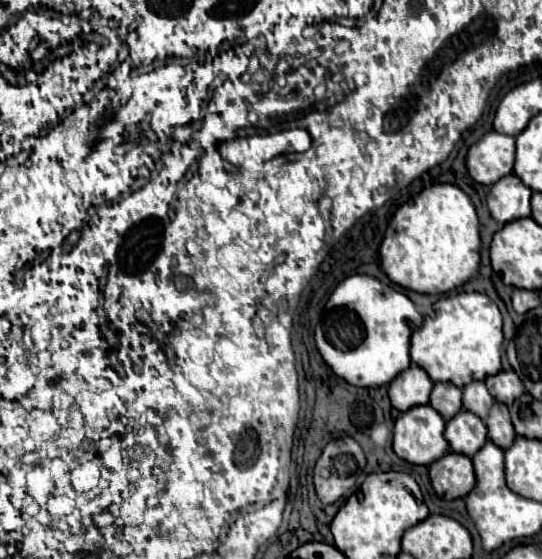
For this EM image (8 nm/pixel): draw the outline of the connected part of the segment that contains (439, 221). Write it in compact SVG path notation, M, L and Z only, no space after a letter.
M450 183L418 193L394 213L380 245L380 259L392 283L416 293L436 295L464 285L480 265L480 225L470 197Z

